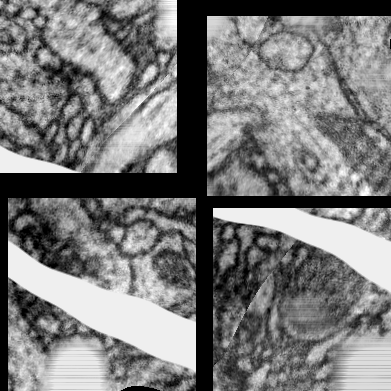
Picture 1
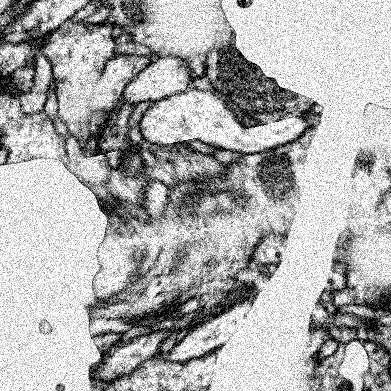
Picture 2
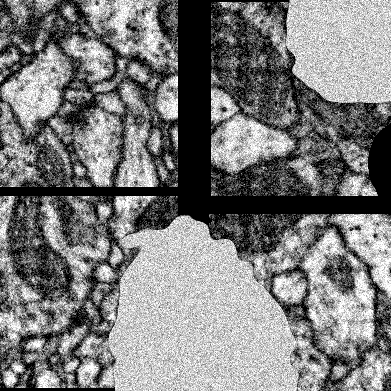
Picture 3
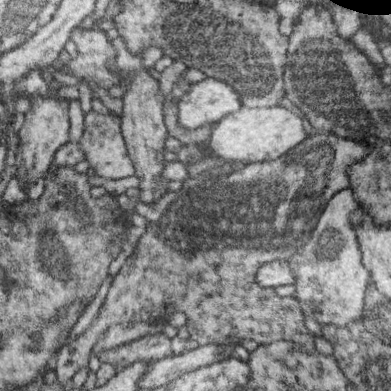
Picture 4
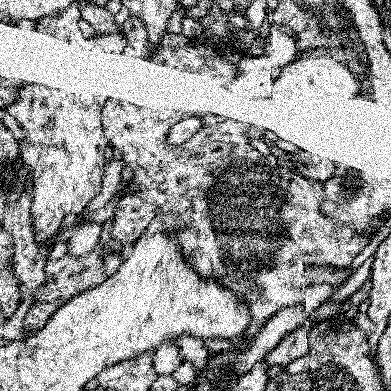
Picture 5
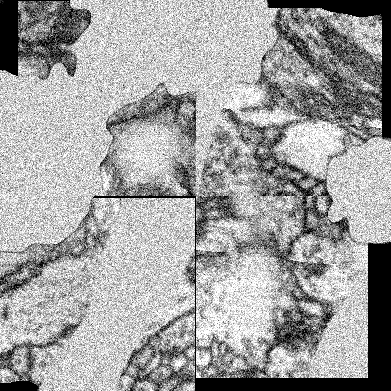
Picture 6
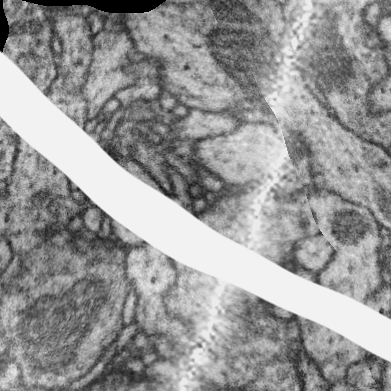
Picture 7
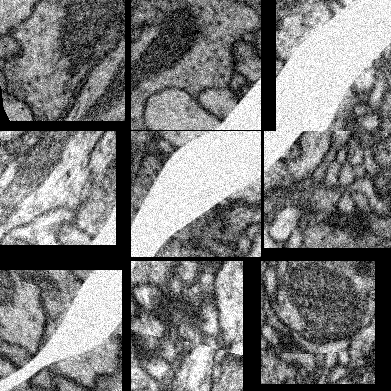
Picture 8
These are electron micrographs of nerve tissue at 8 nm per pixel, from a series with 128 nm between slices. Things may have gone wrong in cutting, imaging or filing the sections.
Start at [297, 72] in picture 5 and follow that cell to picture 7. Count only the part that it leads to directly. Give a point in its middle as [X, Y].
[256, 150]

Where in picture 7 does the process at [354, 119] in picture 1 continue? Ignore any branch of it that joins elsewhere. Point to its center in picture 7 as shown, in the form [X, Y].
[225, 59]

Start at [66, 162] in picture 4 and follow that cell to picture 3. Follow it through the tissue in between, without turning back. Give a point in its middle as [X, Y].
[62, 127]

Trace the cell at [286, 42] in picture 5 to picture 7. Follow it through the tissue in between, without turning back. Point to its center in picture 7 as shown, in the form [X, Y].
[201, 124]

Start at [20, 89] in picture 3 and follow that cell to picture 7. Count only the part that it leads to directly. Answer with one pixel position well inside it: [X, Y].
[106, 76]

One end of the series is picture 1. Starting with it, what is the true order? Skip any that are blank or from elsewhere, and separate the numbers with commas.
1, 8, 7, 3, 4, 2, 6, 5

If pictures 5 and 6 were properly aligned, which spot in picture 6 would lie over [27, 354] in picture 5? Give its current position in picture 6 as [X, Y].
[15, 301]

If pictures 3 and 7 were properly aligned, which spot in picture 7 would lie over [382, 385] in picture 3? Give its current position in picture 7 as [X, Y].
[368, 384]

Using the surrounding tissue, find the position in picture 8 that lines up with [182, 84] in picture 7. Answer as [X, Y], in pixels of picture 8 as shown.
[233, 64]

